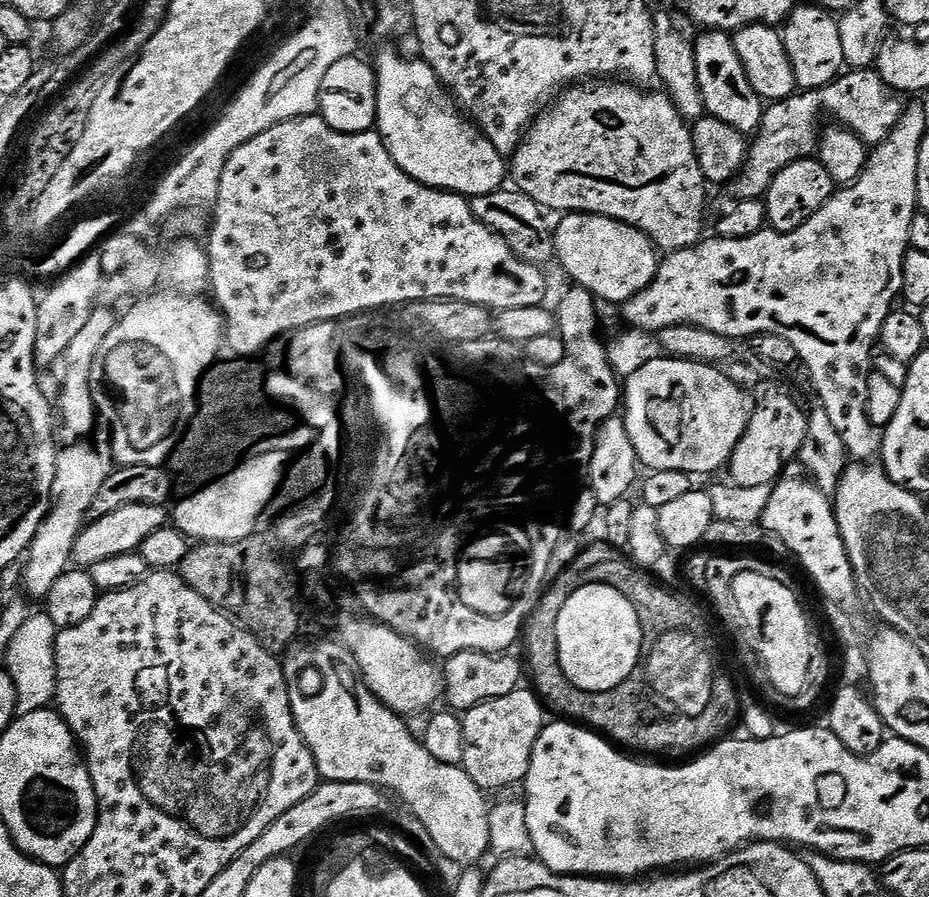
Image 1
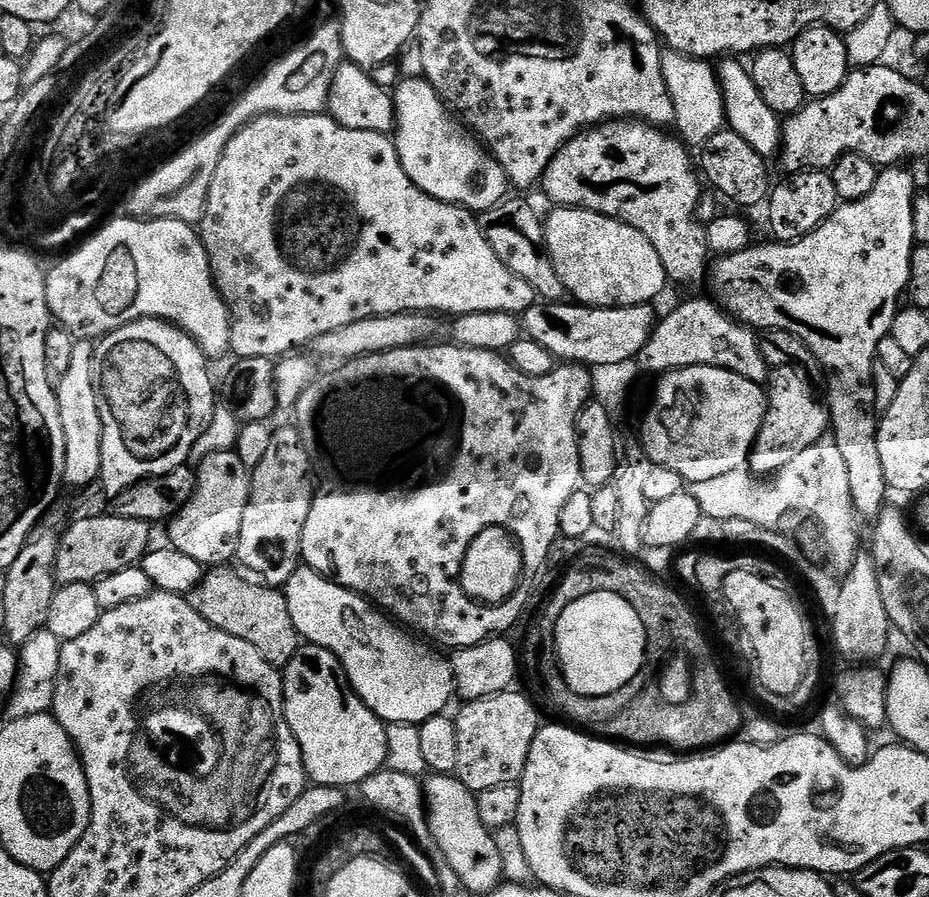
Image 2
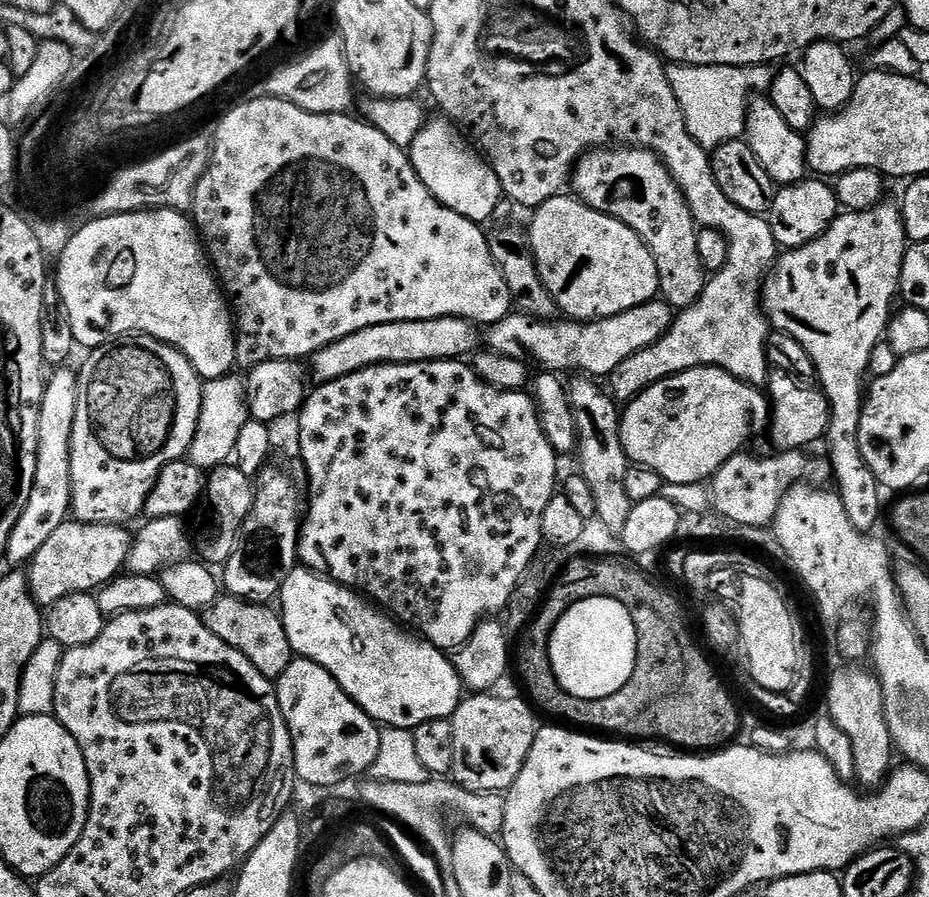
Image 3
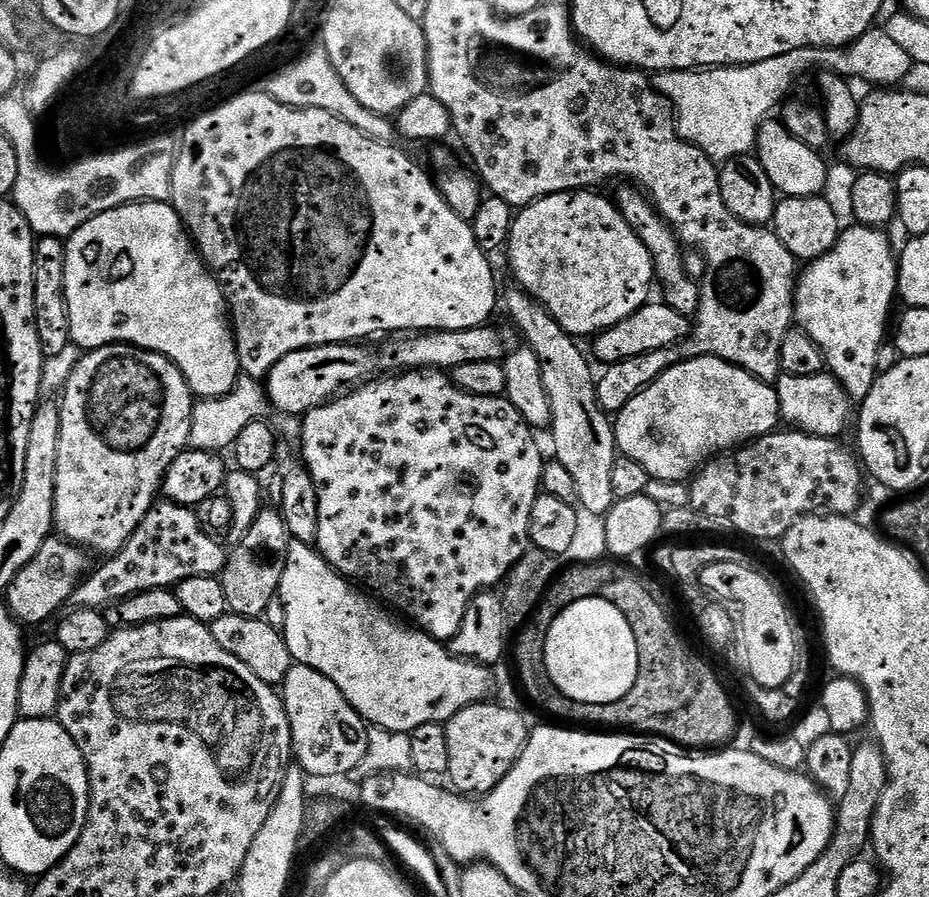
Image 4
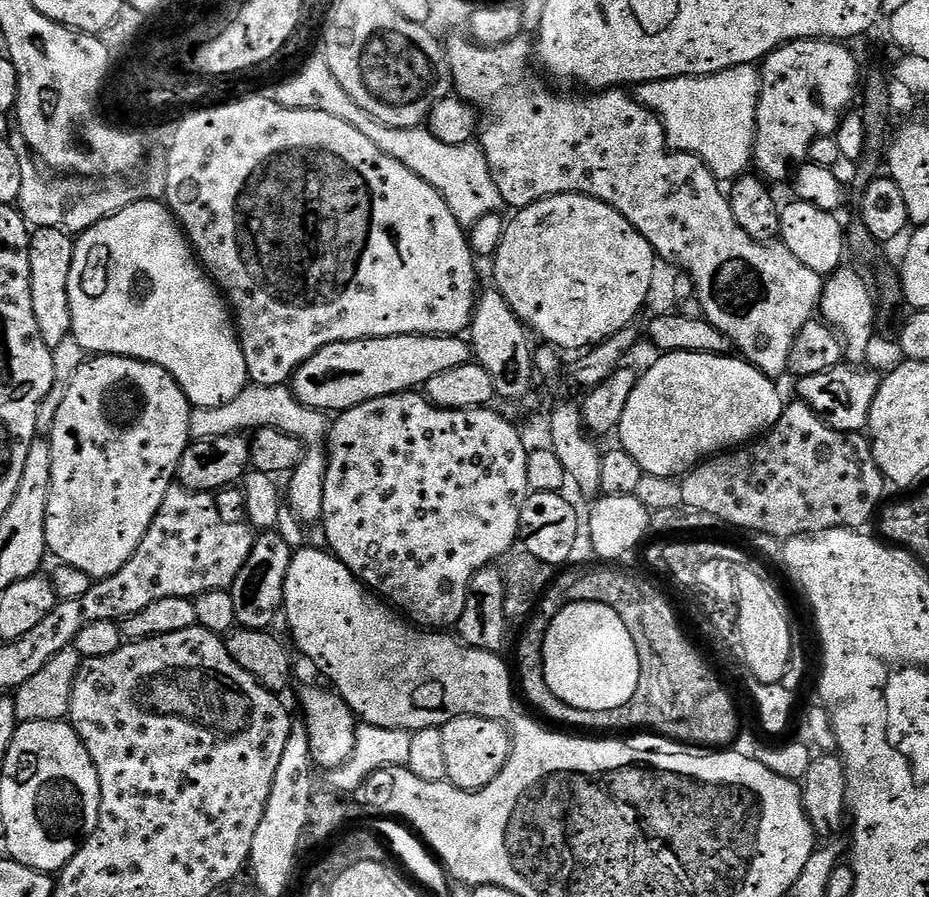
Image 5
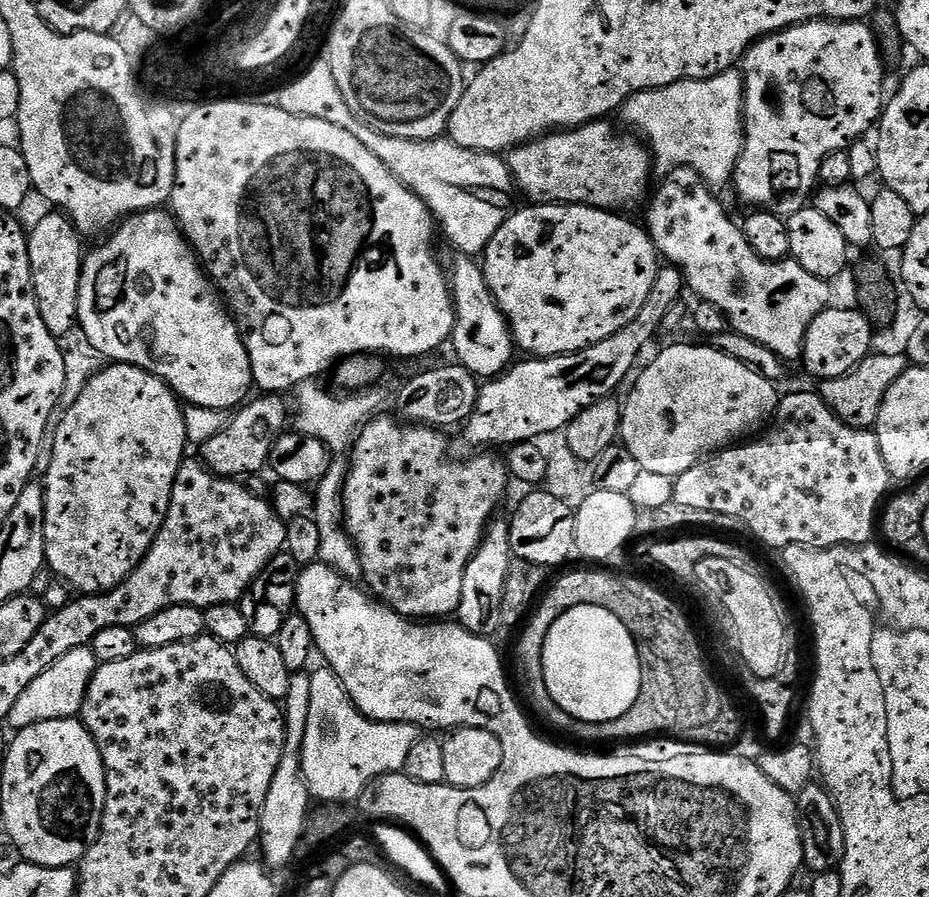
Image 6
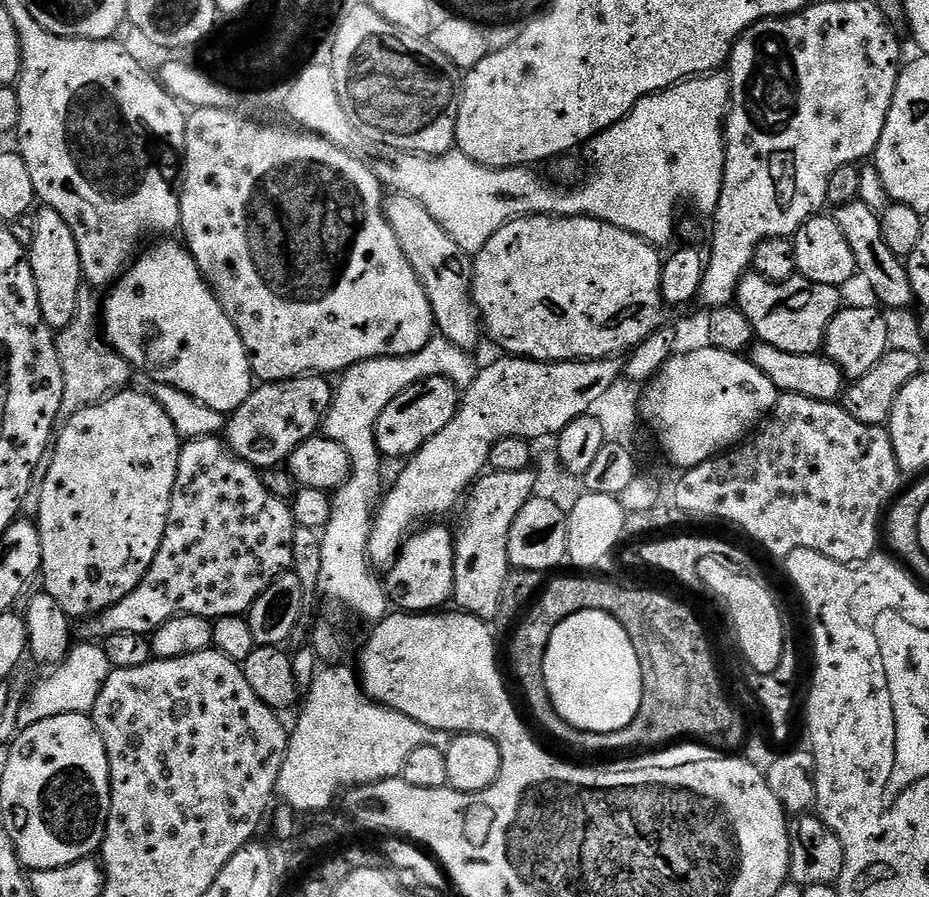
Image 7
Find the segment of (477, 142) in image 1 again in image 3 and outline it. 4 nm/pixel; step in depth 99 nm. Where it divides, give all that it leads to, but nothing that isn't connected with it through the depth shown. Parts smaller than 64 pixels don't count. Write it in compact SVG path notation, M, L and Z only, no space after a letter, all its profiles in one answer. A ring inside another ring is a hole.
M429 119L425 123L424 129L414 138L410 149L410 159L414 170L418 174L418 178L422 178L426 190L430 190L430 194L434 194L434 198L438 198L438 202L442 202L442 206L462 214L462 218L466 218L470 222L481 226L487 225L487 220L500 208L500 200L502 201L504 196L502 186L487 160L472 147L464 133L451 120L439 119Z

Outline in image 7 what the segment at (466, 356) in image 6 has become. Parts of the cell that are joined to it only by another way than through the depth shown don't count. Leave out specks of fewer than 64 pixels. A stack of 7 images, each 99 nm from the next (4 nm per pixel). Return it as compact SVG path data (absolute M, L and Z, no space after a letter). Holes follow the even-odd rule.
M403 194L393 197L393 200L391 197L385 203L384 214L430 298L439 335L454 342L454 346L476 350L485 330L480 312L472 300L473 257L464 252L462 246L458 246L458 242L454 242L454 238L450 238L450 234L446 234L438 222L434 222L434 218L430 218L430 210L426 210L422 202Z

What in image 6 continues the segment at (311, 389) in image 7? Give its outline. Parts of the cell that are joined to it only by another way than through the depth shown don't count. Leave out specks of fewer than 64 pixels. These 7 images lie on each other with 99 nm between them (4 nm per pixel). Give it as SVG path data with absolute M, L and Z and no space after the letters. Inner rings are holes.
M260 394L257 397L257 400L249 399L229 419L224 431L199 445L199 459L217 478L244 478L247 472L267 469L272 458L273 443L289 427L290 404L284 401L287 399L283 395Z

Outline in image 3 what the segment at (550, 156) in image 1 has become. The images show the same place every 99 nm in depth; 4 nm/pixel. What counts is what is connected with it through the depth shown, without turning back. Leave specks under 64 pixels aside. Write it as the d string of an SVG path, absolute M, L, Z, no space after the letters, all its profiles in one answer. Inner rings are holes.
M593 148L576 161L570 177L570 188L576 199L583 204L630 226L630 230L634 230L638 238L642 238L658 266L659 295L673 310L686 309L700 300L704 293L706 273L702 258L698 258L698 225L684 195L680 193L680 187L655 154L644 148Z

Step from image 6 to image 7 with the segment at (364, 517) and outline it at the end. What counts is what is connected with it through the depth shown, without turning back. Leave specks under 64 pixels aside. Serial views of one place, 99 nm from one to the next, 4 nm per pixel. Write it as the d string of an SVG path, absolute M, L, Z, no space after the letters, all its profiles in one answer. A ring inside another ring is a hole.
M436 526L421 527L404 541L404 547L383 577L384 591L388 593L389 601L401 612L431 614L443 609L447 605L444 603L453 599L456 553L454 532L451 527L432 527Z

